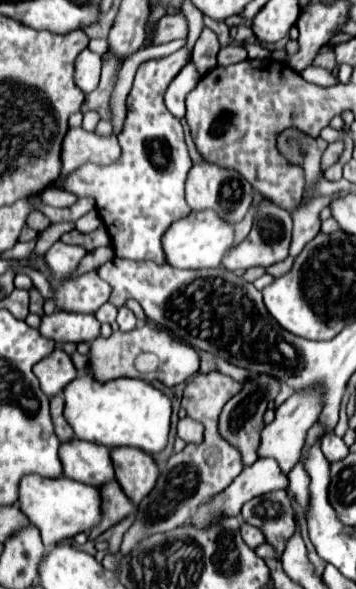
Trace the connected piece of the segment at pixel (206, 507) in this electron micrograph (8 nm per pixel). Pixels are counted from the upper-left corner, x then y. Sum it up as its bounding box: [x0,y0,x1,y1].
[193,458,289,524]

